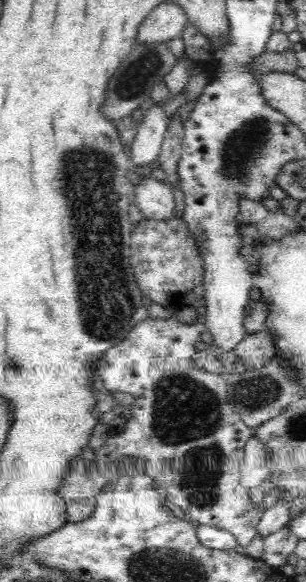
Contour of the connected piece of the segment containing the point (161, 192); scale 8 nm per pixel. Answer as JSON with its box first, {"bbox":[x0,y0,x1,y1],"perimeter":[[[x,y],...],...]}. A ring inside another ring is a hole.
{"bbox":[132,174,175,220],"perimeter":[[[150,174],[141,177],[133,186],[132,201],[145,218],[163,220],[173,216],[175,212],[173,190],[167,182],[158,180]]]}

